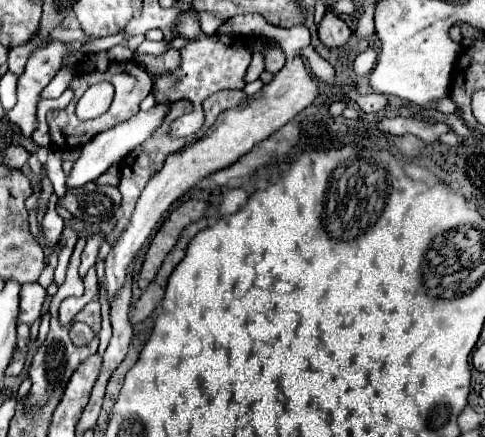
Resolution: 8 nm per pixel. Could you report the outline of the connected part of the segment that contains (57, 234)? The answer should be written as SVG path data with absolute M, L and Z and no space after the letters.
M54 193L49 199L49 205L42 221L43 237L46 240L46 245L55 249L58 244L64 228L64 220L58 217L56 212L56 204L58 201L57 195Z

